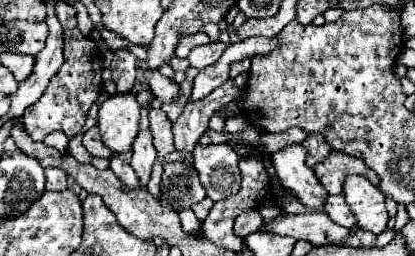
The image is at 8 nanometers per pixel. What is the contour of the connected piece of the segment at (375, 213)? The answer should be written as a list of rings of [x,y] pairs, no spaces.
[[[350,175],[344,183],[344,199],[360,229],[370,233],[382,233],[386,229],[390,215],[384,205],[384,195],[368,179]]]

